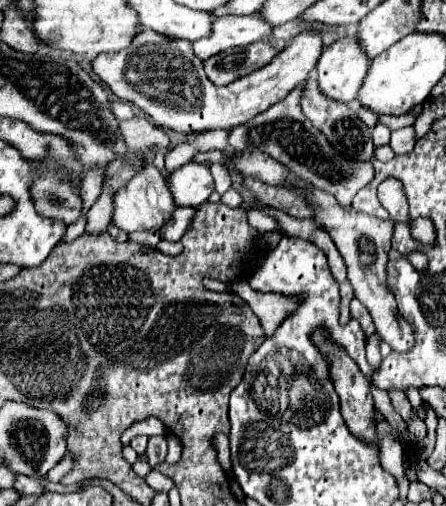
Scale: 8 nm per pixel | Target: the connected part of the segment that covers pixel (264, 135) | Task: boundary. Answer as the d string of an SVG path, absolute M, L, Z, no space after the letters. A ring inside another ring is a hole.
M301 86L293 88L287 98L273 104L269 110L253 116L249 124L241 124L229 132L229 146L233 150L265 150L269 156L277 158L283 166L289 166L293 174L299 178L305 178L311 186L325 190L333 194L341 206L349 206L353 196L371 182L373 178L373 166L371 164L351 164L343 160L331 144L325 140L325 136L305 118L301 106Z

